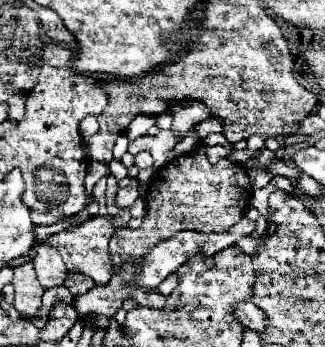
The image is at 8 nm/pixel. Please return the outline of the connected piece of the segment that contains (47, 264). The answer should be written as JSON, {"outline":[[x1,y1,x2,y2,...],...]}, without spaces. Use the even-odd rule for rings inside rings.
{"outline":[[43,244,33,260,33,266,35,266,35,272,37,272,37,278,41,282,41,286,45,290,53,288,53,286,61,286,69,274,67,266,63,264,59,252,49,246,49,244]]}

